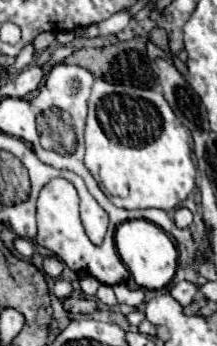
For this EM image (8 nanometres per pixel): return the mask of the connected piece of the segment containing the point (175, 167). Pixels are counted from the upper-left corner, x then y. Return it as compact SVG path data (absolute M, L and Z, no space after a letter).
M96 79L88 101L86 121L86 167L94 173L106 197L122 209L176 209L194 189L196 167L190 149L190 131L174 115L162 93L126 85L112 85Z

